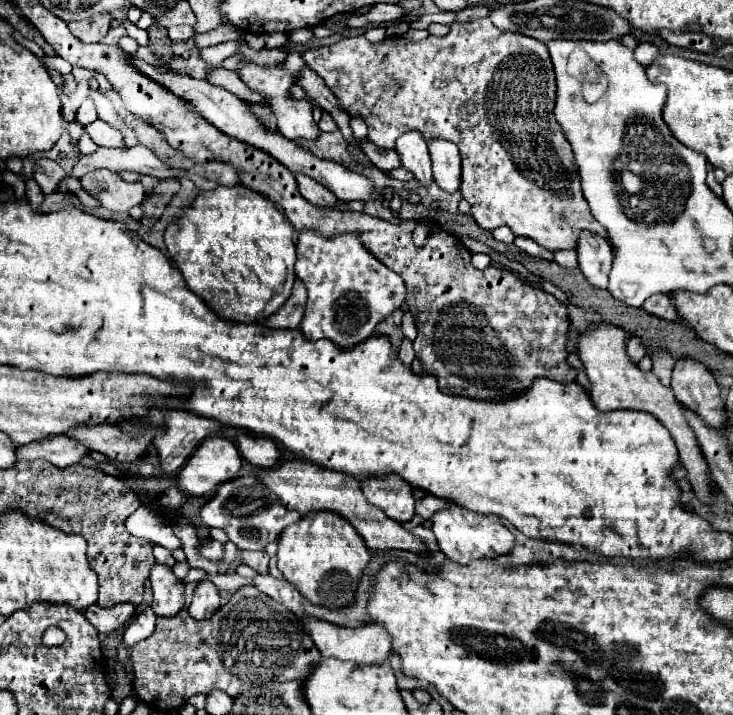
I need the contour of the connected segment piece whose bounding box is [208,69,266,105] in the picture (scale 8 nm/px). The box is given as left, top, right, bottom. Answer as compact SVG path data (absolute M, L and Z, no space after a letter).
M216 69L208 75L208 79L214 85L220 85L224 89L228 89L230 93L234 93L236 97L248 101L248 103L258 103L258 105L266 105L266 97L262 97L260 93L250 91L250 87L246 87L246 83L238 77L238 73L234 71L224 71L224 69Z

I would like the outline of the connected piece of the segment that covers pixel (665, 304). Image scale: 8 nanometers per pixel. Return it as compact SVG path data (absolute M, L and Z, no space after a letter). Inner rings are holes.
M662 293L650 297L650 299L642 305L642 309L644 309L646 313L656 315L656 317L666 319L666 321L676 321L676 317L678 317L678 313L674 311L672 297L670 297L670 295L662 295Z

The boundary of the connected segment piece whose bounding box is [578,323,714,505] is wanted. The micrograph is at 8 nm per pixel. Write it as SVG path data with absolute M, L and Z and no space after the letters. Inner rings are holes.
M596 325L590 327L584 335L580 335L580 345L578 345L578 353L580 359L584 363L586 375L592 383L592 403L600 413L608 413L608 411L616 411L616 409L636 409L636 411L644 411L654 415L674 437L676 447L678 447L678 455L680 455L680 465L688 471L686 479L692 485L692 491L696 493L696 497L700 499L700 503L704 505L712 505L712 493L714 493L714 483L708 475L708 465L704 455L700 453L702 449L698 447L698 439L692 431L692 427L688 425L684 413L682 413L682 405L678 403L678 399L674 397L670 387L664 387L658 377L654 373L644 373L640 371L626 355L626 333L622 329L614 329L612 325Z

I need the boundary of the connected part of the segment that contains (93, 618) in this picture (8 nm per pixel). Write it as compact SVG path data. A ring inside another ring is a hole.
M92 605L90 609L86 609L86 619L94 625L94 629L98 629L98 633L112 633L116 629L122 629L132 617L134 617L134 605L116 605L114 609L100 609L98 605Z

